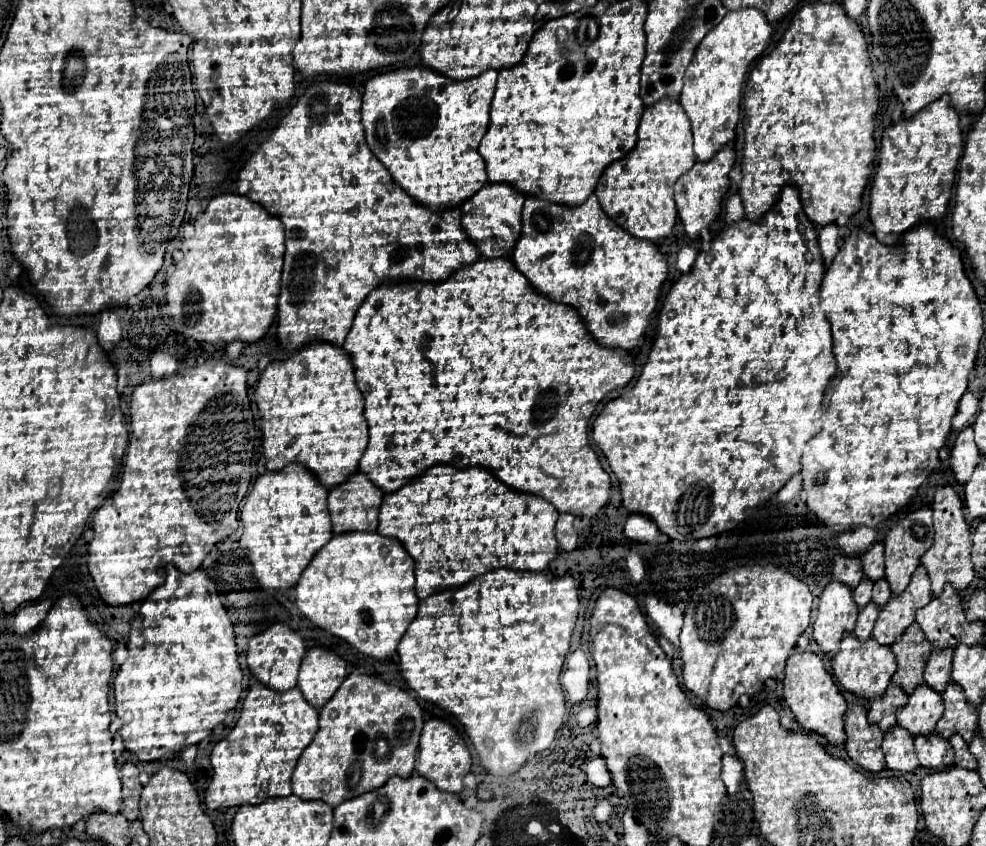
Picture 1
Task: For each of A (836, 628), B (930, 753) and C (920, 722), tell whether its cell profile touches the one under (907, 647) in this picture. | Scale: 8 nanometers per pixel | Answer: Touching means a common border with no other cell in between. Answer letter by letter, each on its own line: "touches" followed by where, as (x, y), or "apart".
A: apart
B: apart
C: touches (915, 688)

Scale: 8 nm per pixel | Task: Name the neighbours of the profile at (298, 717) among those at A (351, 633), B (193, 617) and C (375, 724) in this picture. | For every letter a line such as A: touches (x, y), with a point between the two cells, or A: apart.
A: apart
B: touches (241, 699)
C: touches (303, 752)

